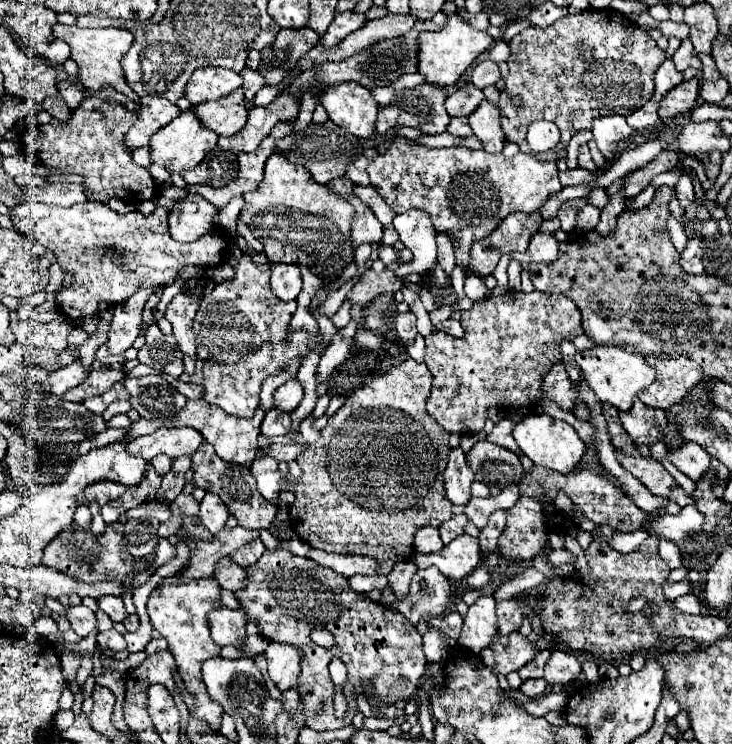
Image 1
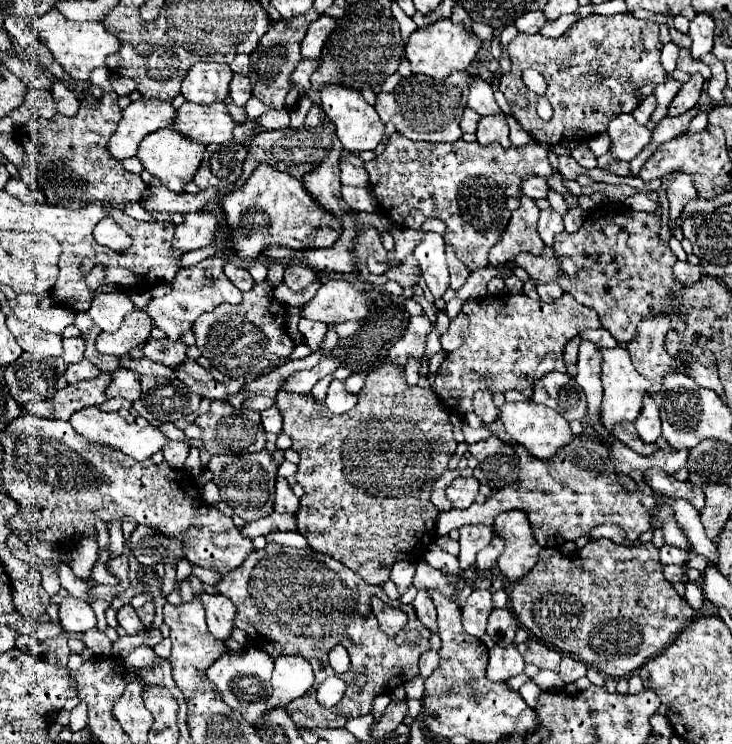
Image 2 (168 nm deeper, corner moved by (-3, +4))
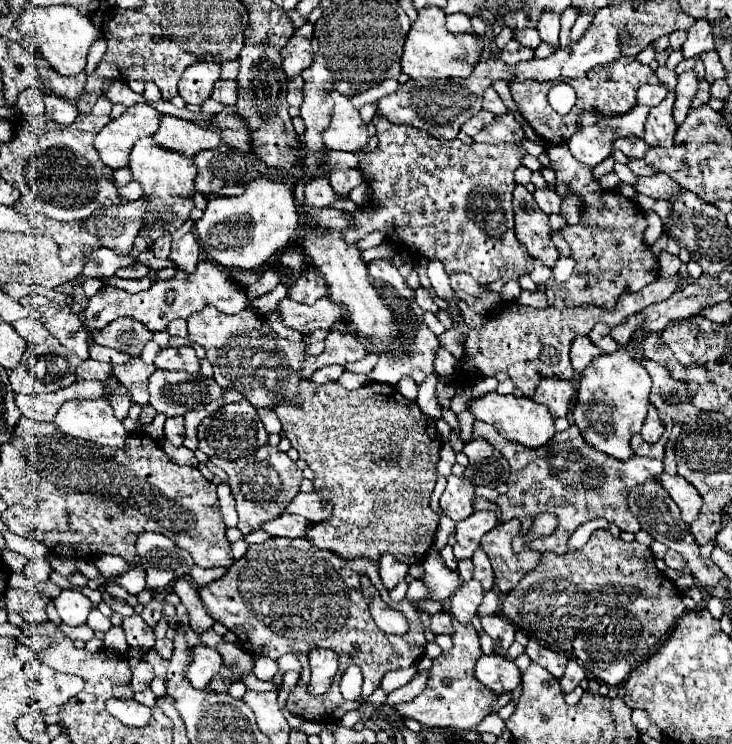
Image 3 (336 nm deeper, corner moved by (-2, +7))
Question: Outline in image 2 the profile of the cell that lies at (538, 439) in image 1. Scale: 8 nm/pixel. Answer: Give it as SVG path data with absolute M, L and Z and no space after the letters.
M505 401L499 407L497 419L503 421L505 431L511 435L511 439L517 441L519 445L523 445L537 459L551 459L561 447L565 447L573 439L569 423L565 419L561 419L561 415L557 415L557 411L551 411L549 407L541 407L533 401L527 401L527 403L507 403Z

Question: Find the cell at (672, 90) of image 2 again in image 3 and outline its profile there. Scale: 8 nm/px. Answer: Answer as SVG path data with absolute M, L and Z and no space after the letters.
M668 92L668 96L650 110L648 122L646 122L646 134L644 142L650 146L668 146L674 140L676 134L676 122L672 118L672 104L674 104L674 92Z

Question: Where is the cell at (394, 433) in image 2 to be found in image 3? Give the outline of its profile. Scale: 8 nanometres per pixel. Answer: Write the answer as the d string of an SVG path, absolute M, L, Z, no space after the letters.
M302 380L298 396L276 404L274 412L282 422L284 436L292 440L294 448L300 448L300 458L314 472L314 492L332 504L332 516L320 524L312 524L304 538L316 548L330 550L344 560L358 556L378 562L382 554L392 554L400 562L420 564L432 548L438 528L438 514L430 508L430 496L436 484L434 470L442 438L438 442L434 420L418 408L418 402L404 398L394 386L378 382L348 392L332 382L318 386L312 380Z

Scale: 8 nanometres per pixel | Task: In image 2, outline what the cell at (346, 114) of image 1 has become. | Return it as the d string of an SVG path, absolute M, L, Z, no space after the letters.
M325 85L321 89L321 105L323 105L323 111L327 113L327 117L335 123L337 137L343 143L345 151L351 151L351 153L373 151L379 145L379 141L383 139L385 125L381 123L375 107L371 107L359 91L339 87L339 85Z

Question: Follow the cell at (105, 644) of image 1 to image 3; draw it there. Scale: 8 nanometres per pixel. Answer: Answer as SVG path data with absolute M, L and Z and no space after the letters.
M94 608L94 610L90 612L86 624L88 624L94 632L96 632L96 630L100 630L100 632L108 632L108 630L112 628L112 622L110 622L106 616L102 616L102 614L98 612L98 608Z

